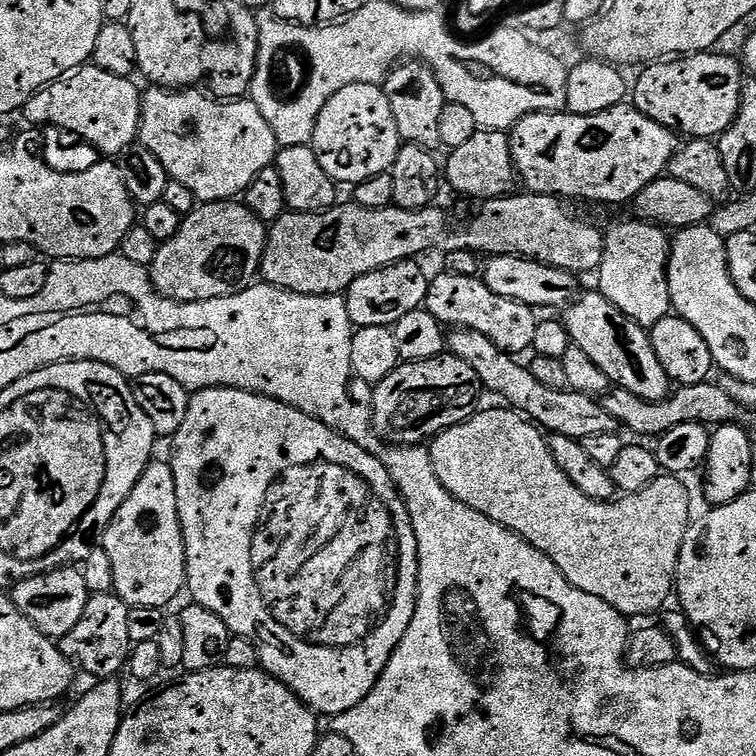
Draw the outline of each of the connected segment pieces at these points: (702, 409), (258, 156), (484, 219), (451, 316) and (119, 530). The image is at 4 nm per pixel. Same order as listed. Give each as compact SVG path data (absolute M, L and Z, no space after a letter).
M705 382L702 384L686 384L677 387L665 400L650 402L638 398L638 394L630 394L630 390L613 387L610 394L602 400L604 409L609 412L621 429L629 428L640 436L658 438L666 434L666 430L674 430L674 426L682 426L686 422L694 422L705 426L719 426L743 421L745 409L734 400L726 390L720 388L719 383Z
M149 87L143 93L140 102L140 134L139 143L144 145L146 150L150 150L150 154L154 154L154 158L158 158L158 162L162 162L162 166L166 170L169 180L177 180L182 182L182 186L190 189L190 194L196 196L197 201L213 204L216 200L236 200L243 192L248 189L250 182L254 182L254 178L258 178L261 170L273 167L278 151L276 143L276 135L274 130L270 130L270 122L266 122L266 118L262 118L262 110L258 110L258 106L251 98L241 98L238 100L218 100L211 95L205 94L200 90L169 90L167 88Z
M509 194L501 196L499 200L483 201L479 205L480 213L465 228L451 228L447 214L440 206L422 210L406 210L395 206L382 210L366 210L366 206L355 202L340 202L325 212L302 214L285 210L268 228L268 241L260 263L259 279L263 283L274 285L275 288L298 294L338 296L347 293L348 287L358 278L362 278L362 274L382 270L403 260L420 258L423 252L436 247L440 247L444 252L467 250L494 256L525 256L528 260L537 260L573 274L595 273L599 269L604 253L604 232L601 229L598 230L590 221L575 216L564 205L567 203L563 199L535 194L520 195Z
M440 270L437 276L433 275L428 281L424 307L449 329L486 334L494 346L509 354L527 353L534 342L534 330L538 323L534 309L529 304L494 294L494 290L490 290L480 276L463 276Z
M153 459L142 478L130 490L130 498L122 502L118 514L104 531L102 547L110 554L114 570L114 591L129 608L154 606L167 609L179 592L185 591L186 546L178 514L178 494L174 486L171 463Z

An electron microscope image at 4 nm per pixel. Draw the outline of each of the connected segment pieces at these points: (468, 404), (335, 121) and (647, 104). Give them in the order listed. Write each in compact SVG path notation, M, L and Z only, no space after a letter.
M451 354L435 356L426 362L404 362L395 368L382 383L375 385L372 394L372 424L376 427L376 435L390 444L419 444L431 441L439 432L466 422L481 407L480 392L485 391L484 384L462 362L462 358Z
M355 84L338 90L338 94L322 106L322 114L318 114L310 146L315 150L318 162L322 162L322 170L326 170L326 174L330 174L330 178L340 186L355 186L366 182L366 178L389 171L400 153L402 141L394 122L394 110L390 110L390 98L386 98L383 87L379 84Z
M713 50L694 52L683 58L672 58L667 62L652 62L643 69L630 92L631 103L646 118L654 118L662 126L688 138L719 138L734 122L740 109L740 99L746 79L745 69L735 56L723 56Z

